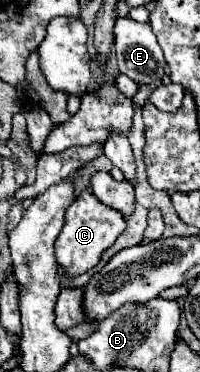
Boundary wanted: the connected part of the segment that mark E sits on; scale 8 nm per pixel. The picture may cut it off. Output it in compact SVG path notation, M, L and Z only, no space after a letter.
M129 16L117 18L115 56L119 72L139 84L159 84L165 76L163 50L149 24L139 24Z

